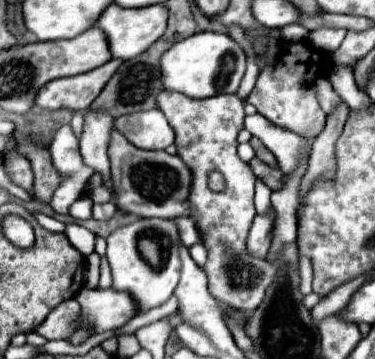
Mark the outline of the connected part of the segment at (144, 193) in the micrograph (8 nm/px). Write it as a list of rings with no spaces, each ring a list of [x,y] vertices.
[[[117,129],[111,131],[109,141],[109,159],[113,167],[113,203],[125,211],[141,217],[163,217],[175,219],[189,215],[189,185],[191,173],[187,165],[177,157],[165,151],[145,151],[131,145]]]

